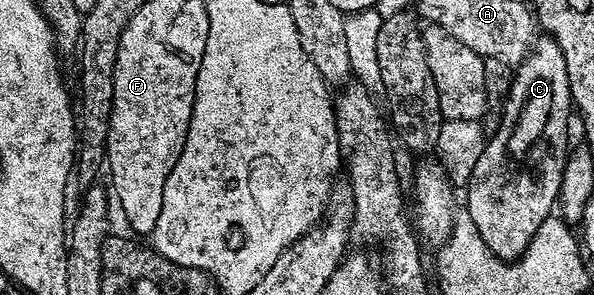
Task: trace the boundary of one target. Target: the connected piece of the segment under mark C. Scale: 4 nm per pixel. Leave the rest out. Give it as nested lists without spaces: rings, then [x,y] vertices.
[[[538,36],[528,57],[516,67],[512,75],[513,86],[510,87],[509,98],[505,101],[501,122],[498,123],[497,130],[486,140],[483,155],[479,155],[479,163],[475,163],[475,171],[471,171],[471,179],[467,184],[467,211],[471,215],[471,223],[475,223],[483,243],[487,243],[489,250],[500,261],[508,262],[515,261],[525,254],[531,239],[535,239],[535,231],[539,231],[543,219],[547,219],[558,204],[565,159],[571,152],[569,109],[571,113],[574,108],[567,79],[567,63],[563,59],[559,43],[552,37]]]

